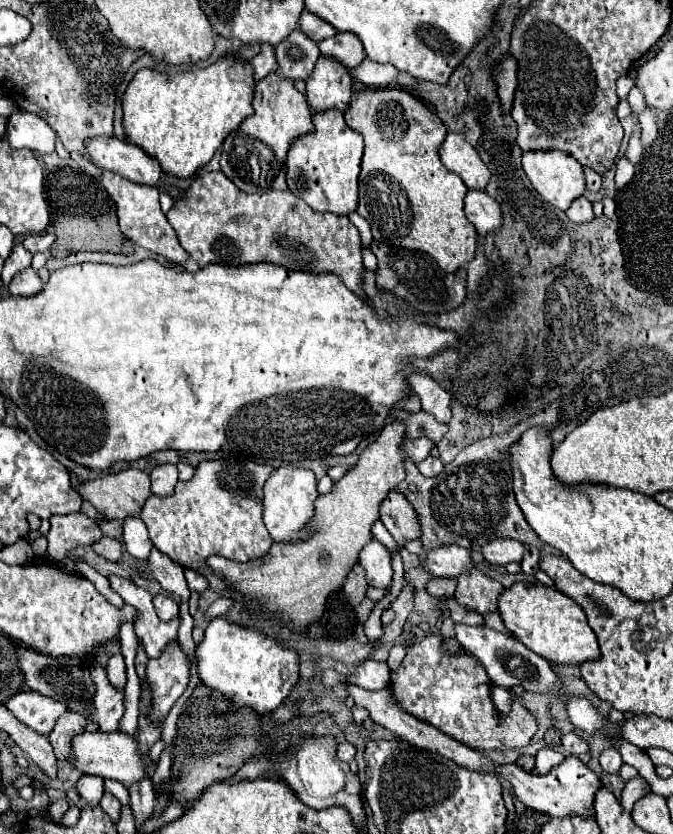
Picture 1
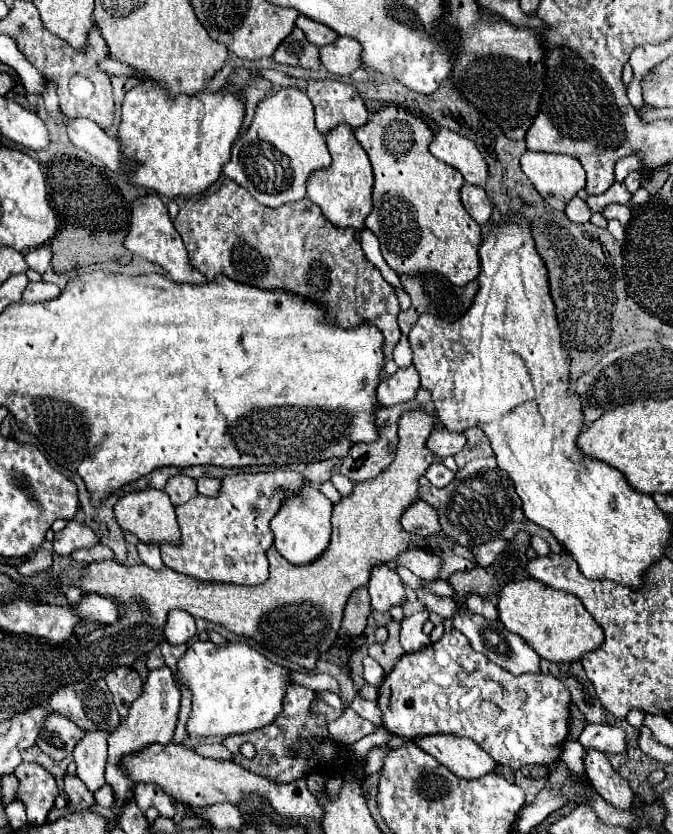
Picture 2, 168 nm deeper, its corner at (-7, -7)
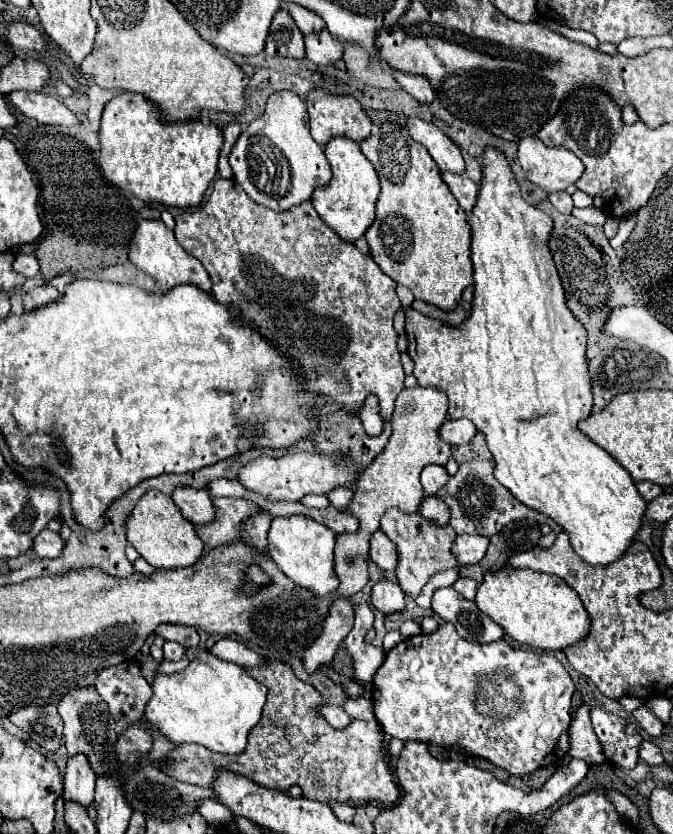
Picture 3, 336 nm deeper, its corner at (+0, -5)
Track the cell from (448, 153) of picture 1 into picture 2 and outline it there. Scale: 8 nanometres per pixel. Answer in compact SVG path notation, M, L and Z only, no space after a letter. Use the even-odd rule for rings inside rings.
M439 128L439 132L433 136L433 140L429 144L429 150L435 158L439 158L445 164L459 170L467 184L485 186L487 164L485 164L485 158L481 156L481 152L477 150L475 142L471 142L469 138L453 132L453 130L447 130L447 128Z

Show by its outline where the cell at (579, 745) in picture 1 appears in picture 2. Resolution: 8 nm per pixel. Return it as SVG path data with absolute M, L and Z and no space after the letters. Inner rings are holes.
M587 724L579 736L583 748L597 748L607 754L625 754L627 742L621 726L613 724Z

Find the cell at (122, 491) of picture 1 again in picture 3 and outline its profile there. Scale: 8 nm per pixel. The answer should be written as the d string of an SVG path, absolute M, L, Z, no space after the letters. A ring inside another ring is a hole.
M150 490L140 498L126 520L126 536L136 552L156 568L186 568L202 556L202 540L198 540L194 524L184 520L172 498L160 490Z

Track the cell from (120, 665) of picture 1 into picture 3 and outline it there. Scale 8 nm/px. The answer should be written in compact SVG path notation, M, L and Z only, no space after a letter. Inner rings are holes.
M134 660L102 670L94 688L108 702L114 720L124 724L134 724L144 716L146 702L152 694L150 684L142 678Z

